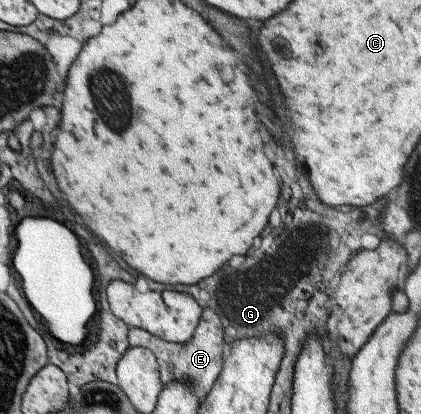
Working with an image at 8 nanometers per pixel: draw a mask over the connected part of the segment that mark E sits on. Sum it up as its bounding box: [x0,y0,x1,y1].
[126,308,226,398]

